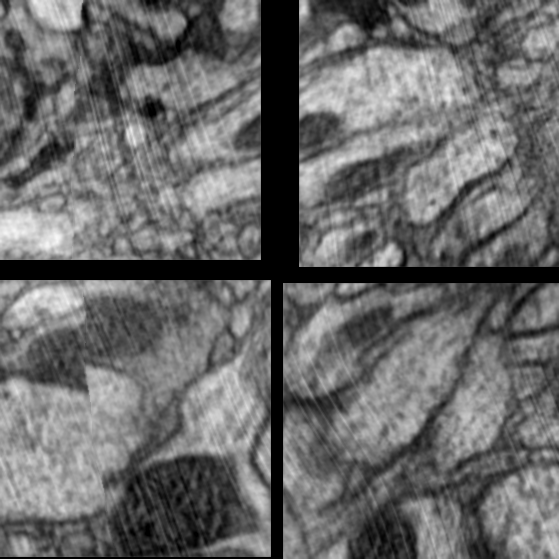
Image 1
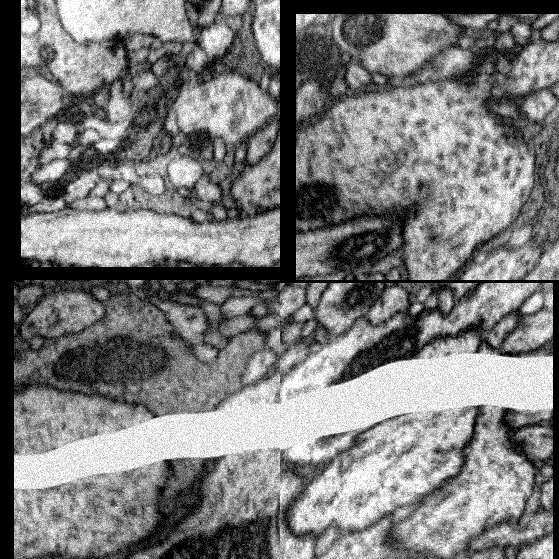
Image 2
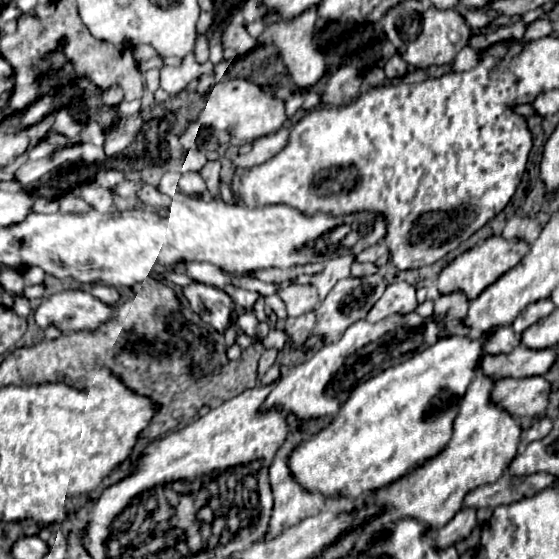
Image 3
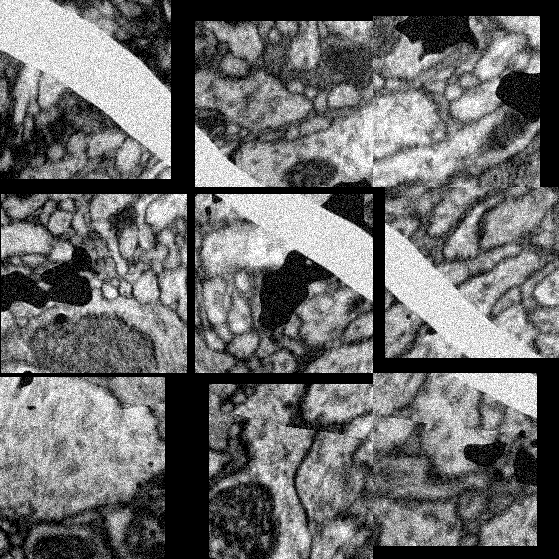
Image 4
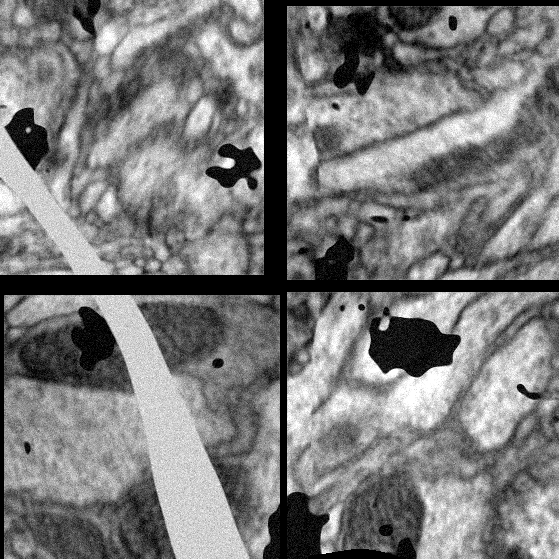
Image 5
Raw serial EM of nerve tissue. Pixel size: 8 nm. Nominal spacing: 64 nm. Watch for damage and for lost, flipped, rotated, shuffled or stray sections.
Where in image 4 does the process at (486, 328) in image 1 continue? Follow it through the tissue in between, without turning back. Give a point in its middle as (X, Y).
(513, 296)

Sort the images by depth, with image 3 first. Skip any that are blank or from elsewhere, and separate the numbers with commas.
3, 2, 1, 4, 5

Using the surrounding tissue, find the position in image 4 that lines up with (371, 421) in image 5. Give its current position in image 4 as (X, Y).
(366, 458)

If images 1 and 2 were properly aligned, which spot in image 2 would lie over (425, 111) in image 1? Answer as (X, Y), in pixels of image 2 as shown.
(421, 166)

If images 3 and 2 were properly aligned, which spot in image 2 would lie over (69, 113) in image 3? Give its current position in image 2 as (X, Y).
(63, 119)

